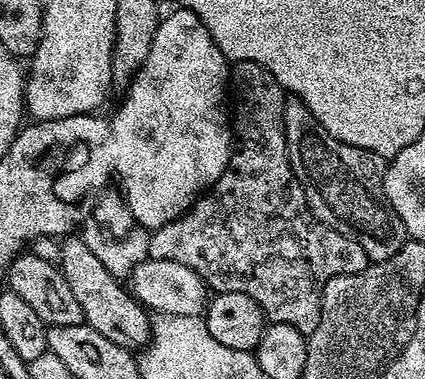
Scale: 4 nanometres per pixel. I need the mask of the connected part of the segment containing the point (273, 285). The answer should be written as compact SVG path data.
M236 61L232 64L231 130L233 133L233 152L229 154L229 167L184 215L180 215L178 219L171 221L167 225L156 228L150 234L147 255L151 259L179 261L179 265L187 265L187 269L195 269L195 273L199 273L199 277L203 277L206 287L214 292L247 293L247 297L251 297L261 306L269 323L291 325L295 329L299 329L299 333L303 333L308 337L315 329L315 325L319 325L321 298L325 292L327 281L331 281L337 275L359 273L369 267L371 260L367 257L367 253L363 253L363 245L359 245L359 241L355 241L351 237L347 237L343 233L331 229L325 223L318 221L313 215L312 209L309 208L307 197L295 186L293 170L289 168L289 154L287 153L287 141L285 140L285 122L283 121L286 98L287 92L285 88L279 85L279 81L275 81L275 77L270 71L263 69L263 65L259 65L255 61Z

